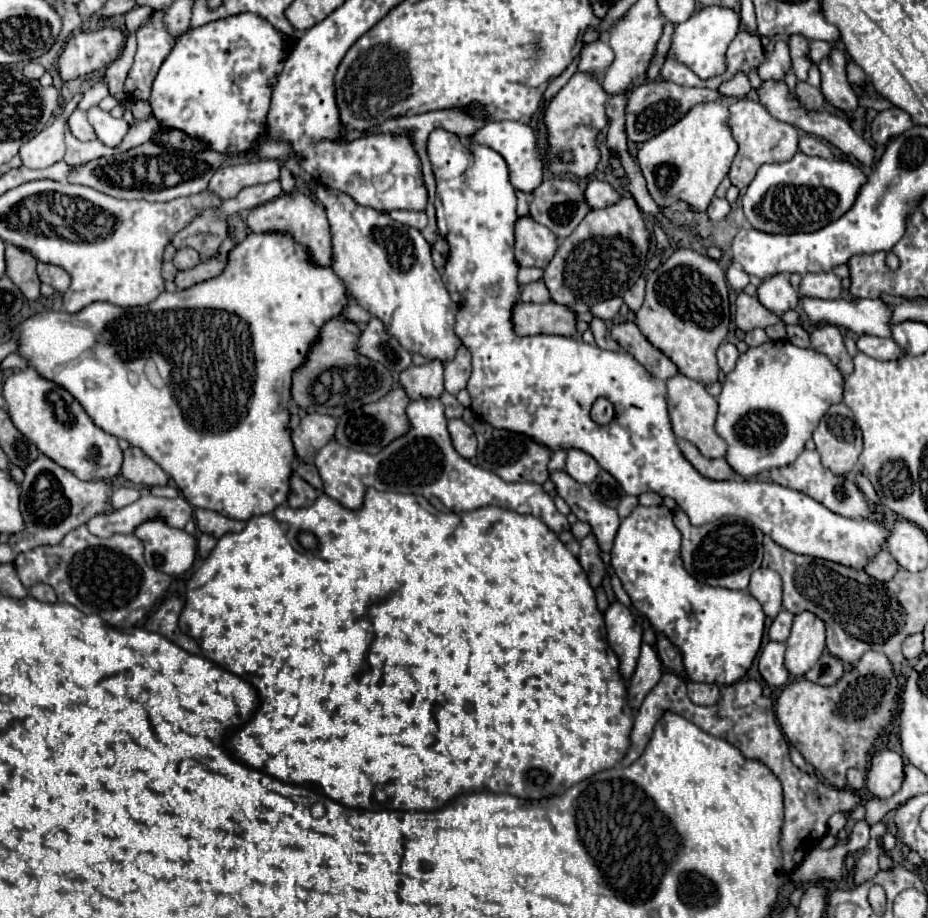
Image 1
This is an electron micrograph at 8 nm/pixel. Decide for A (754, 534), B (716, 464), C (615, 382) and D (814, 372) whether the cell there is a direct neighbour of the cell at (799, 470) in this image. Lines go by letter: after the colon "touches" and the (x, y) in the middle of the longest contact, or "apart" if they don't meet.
A: apart
B: apart
C: touches (822, 503)
D: touches (788, 463)

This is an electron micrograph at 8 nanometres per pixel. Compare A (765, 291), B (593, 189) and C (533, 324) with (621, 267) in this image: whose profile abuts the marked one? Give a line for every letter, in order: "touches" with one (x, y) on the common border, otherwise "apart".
A: apart
B: touches (608, 205)
C: touches (559, 303)

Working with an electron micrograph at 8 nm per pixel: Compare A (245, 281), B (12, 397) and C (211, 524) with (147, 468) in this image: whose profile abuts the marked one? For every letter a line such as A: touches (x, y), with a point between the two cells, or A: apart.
A: touches (153, 460)
B: touches (122, 463)
C: apart

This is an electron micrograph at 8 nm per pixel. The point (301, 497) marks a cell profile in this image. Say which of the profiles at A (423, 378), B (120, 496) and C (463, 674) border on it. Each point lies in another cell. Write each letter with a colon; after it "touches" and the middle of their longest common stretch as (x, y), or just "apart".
A: apart
B: apart
C: touches (305, 506)

